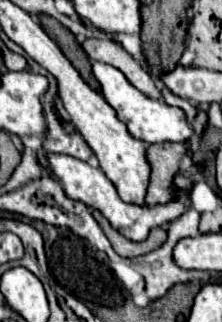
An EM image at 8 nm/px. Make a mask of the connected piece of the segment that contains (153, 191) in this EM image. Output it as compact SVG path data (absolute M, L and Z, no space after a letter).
M150 144L146 154L148 154L148 164L152 166L150 174L150 184L144 202L148 206L152 204L164 204L168 202L170 190L172 190L172 178L180 170L180 162L184 154L188 152L186 144Z

